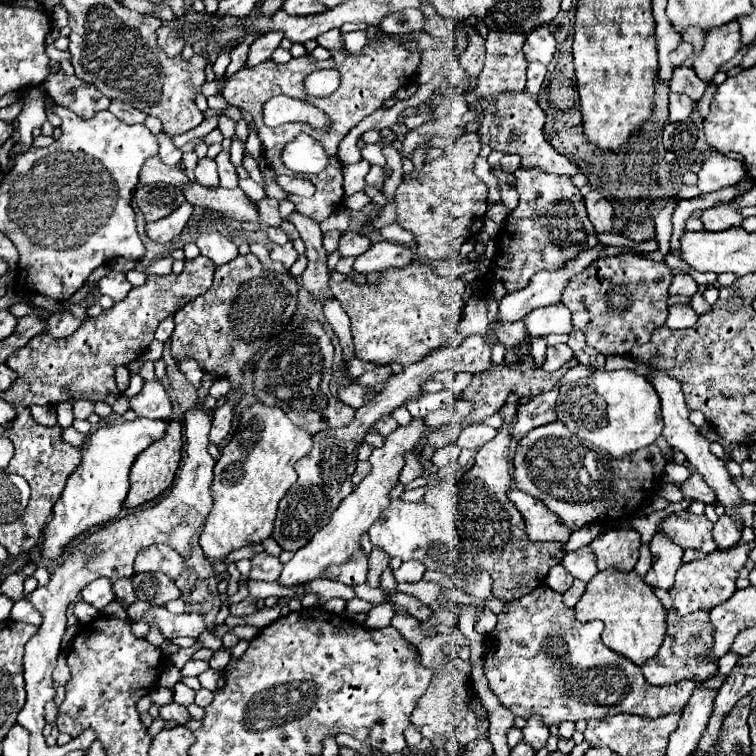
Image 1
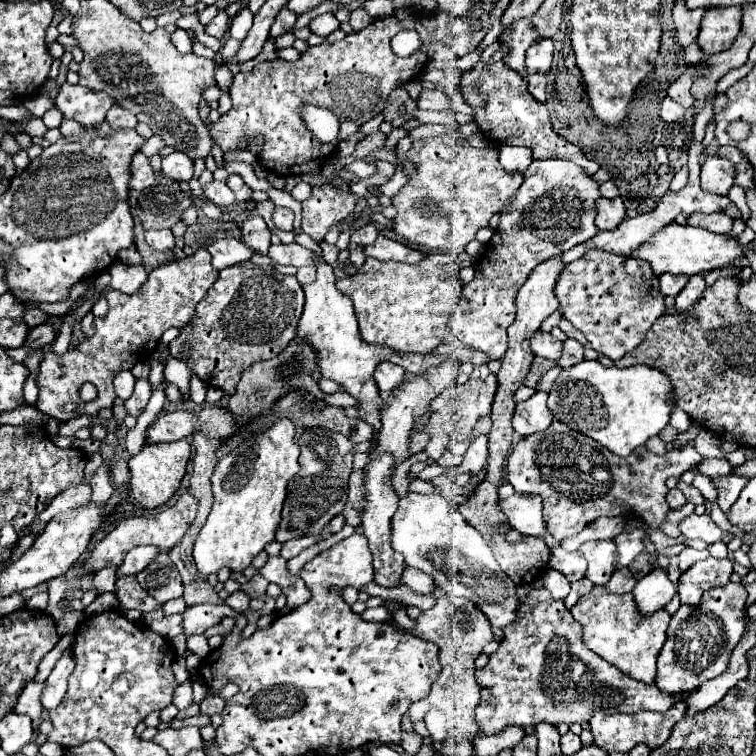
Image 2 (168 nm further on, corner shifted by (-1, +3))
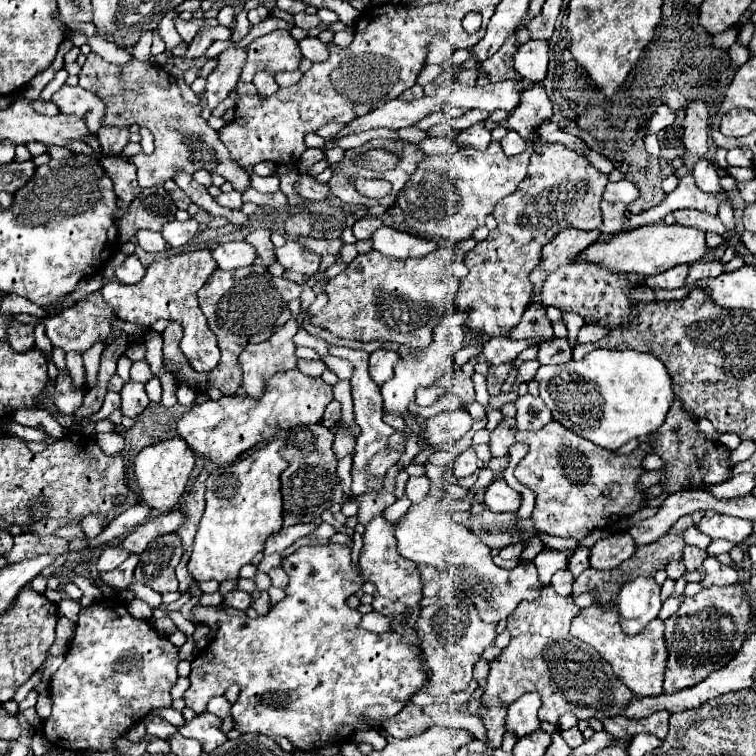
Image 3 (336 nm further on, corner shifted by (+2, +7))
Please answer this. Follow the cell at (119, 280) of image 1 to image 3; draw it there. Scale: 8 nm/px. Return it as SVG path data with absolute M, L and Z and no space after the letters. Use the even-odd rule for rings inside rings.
M129 255L119 267L115 267L115 279L123 285L133 285L139 283L145 275L145 267L137 259L137 255Z

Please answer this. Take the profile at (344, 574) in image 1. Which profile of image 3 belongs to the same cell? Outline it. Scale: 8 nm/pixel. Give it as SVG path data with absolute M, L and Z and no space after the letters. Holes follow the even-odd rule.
M331 543L331 545L307 545L307 547L299 547L295 553L291 553L283 563L283 569L287 571L289 575L289 585L285 589L287 597L283 601L279 601L265 617L257 617L257 619L251 619L245 615L245 611L237 611L229 605L219 605L219 607L203 607L203 605L197 605L194 610L194 616L198 622L205 623L209 629L215 629L215 639L205 647L207 651L203 651L201 655L197 655L191 663L191 673L189 675L189 681L191 681L191 687L185 691L183 699L187 703L187 707L191 707L195 713L203 713L205 707L207 707L207 701L215 695L223 695L227 691L227 687L231 683L237 683L241 687L241 695L237 699L237 703L233 705L233 719L235 719L235 725L237 725L237 731L239 733L253 733L253 735L267 735L271 737L273 741L279 741L281 737L289 739L293 743L295 749L299 751L321 751L327 743L333 743L341 737L341 743L347 743L353 739L353 735L361 729L381 729L383 727L383 721L391 719L393 715L397 715L405 703L425 685L425 681L429 679L429 671L425 669L425 657L423 657L423 651L419 647L413 647L411 643L405 643L399 633L371 633L371 631L365 631L361 629L359 621L361 621L361 613L357 609L351 609L347 605L347 597L355 591L361 589L361 585L365 583L363 581L363 573L359 569L359 565L353 565L351 561L351 547L347 545L341 545L341 543Z

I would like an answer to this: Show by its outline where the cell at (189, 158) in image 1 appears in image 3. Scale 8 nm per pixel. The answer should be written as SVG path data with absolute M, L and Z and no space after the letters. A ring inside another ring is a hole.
M139 231L137 233L137 245L149 253L161 253L165 251L165 239L161 233L155 231Z

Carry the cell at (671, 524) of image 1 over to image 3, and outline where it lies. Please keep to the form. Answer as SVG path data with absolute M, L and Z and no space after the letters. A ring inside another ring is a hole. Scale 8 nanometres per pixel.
M713 515L711 519L703 517L695 527L711 539L727 539L731 543L741 543L747 535L751 535L751 521L729 515Z

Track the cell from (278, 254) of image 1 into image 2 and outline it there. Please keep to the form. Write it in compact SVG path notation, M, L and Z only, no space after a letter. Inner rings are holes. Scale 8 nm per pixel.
M298 243L272 245L268 257L278 265L292 265L292 267L304 267L314 263L314 253Z

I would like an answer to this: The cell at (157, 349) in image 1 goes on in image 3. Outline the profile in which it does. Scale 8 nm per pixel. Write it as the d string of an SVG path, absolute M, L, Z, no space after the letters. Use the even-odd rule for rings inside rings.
M153 377L151 381L147 381L145 389L147 389L147 395L149 395L151 401L155 401L155 403L161 401L161 383L159 383L157 377Z

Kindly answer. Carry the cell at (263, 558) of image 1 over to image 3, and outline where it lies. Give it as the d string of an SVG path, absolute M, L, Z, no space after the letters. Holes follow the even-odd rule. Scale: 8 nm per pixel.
M273 567L271 571L269 571L269 577L271 577L271 581L273 581L273 585L275 587L287 587L287 583L289 583L289 577L287 577L287 573L285 573L285 569L283 567Z

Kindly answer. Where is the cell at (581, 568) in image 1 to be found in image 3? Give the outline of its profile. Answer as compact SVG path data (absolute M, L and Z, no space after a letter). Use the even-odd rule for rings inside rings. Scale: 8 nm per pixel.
M615 533L615 535L599 539L591 547L589 563L593 569L609 571L609 569L617 569L633 553L635 553L633 539L627 537L627 533Z

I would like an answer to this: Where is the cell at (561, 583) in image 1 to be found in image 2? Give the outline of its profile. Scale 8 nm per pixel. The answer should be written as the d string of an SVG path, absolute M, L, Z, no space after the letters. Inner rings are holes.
M554 547L552 553L550 553L550 561L548 565L560 573L566 575L566 579L572 583L572 581L578 581L586 575L586 559L582 557L582 553L574 551L574 553L568 553L564 551L562 547Z

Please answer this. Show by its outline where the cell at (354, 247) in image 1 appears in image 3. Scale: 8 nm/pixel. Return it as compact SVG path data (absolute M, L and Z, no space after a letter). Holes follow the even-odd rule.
M363 217L359 221L355 221L353 225L353 233L357 239L371 239L371 235L383 225L383 221L379 217Z

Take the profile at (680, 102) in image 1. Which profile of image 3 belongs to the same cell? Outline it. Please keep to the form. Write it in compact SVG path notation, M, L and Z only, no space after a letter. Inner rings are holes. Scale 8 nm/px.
M659 105L647 123L647 133L657 133L663 127L673 125L673 121L675 121L675 111L671 111L667 105Z

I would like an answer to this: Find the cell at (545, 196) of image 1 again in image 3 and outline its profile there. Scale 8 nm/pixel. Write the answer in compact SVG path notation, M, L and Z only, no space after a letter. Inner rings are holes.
M539 143L535 147L527 179L515 193L499 199L493 209L497 227L465 255L469 275L461 279L455 311L467 313L465 325L473 335L483 333L483 339L507 337L511 327L521 321L521 315L531 301L533 285L529 273L539 263L541 247L553 241L563 229L599 229L599 203L605 185L607 175L591 167L583 155L559 143Z

